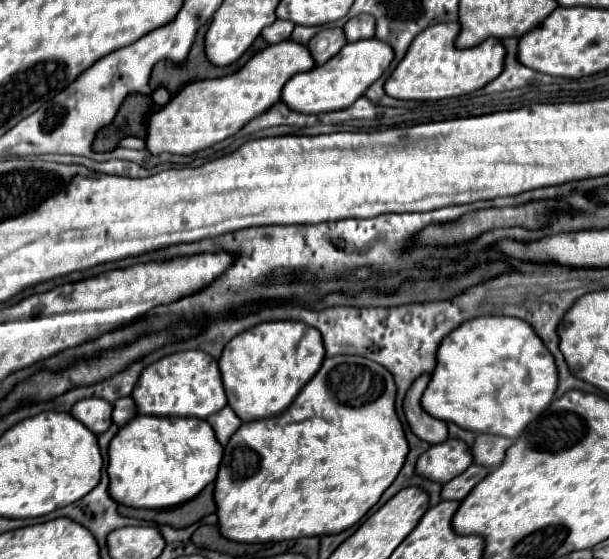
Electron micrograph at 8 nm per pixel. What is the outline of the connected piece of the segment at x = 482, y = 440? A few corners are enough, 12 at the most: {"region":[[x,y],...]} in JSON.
{"region":[[477,434],[473,460],[495,468],[513,440]]}

